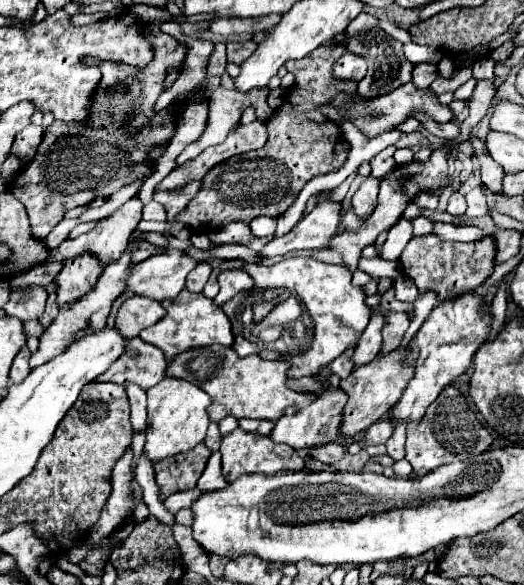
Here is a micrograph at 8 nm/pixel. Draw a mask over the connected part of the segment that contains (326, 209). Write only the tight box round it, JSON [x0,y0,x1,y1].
[258,193,340,259]

